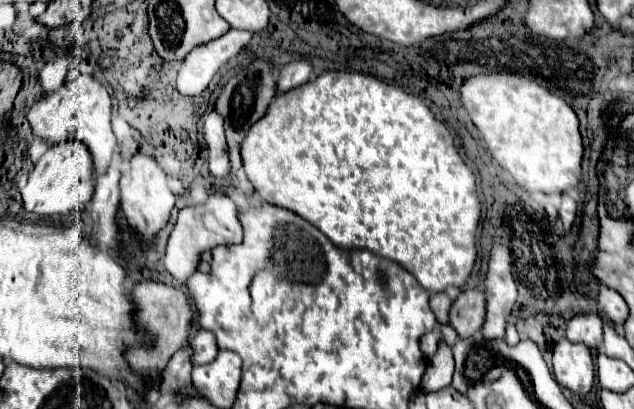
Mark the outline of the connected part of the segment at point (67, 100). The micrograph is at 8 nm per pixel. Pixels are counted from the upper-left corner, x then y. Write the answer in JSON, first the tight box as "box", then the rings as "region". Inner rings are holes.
{"box":[27,75,117,175],"region":[[[79,75],[77,79],[63,83],[57,91],[39,97],[29,107],[27,121],[33,129],[33,135],[47,139],[49,145],[65,141],[69,137],[81,139],[93,155],[95,175],[107,171],[109,161],[117,151],[117,139],[111,131],[111,97],[93,75]]]}

